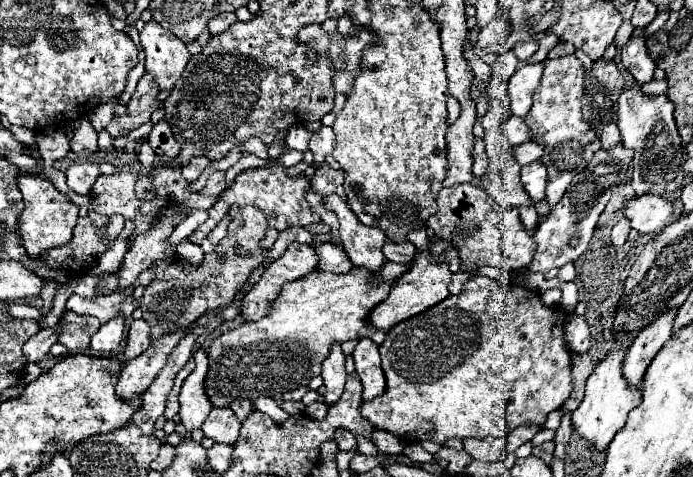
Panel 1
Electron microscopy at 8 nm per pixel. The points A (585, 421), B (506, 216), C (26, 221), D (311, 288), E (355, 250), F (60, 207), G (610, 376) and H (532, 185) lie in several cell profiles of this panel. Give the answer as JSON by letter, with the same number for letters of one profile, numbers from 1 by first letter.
{"A":1,"B":2,"C":3,"D":4,"E":5,"F":3,"G":1,"H":6}

